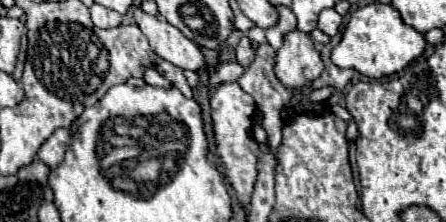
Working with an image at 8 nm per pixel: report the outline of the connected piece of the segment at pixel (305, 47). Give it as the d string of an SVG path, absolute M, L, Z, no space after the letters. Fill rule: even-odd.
M297 29L287 33L283 47L277 51L275 59L275 73L289 89L303 87L323 73L323 61L319 57L319 51L315 49L311 33Z

